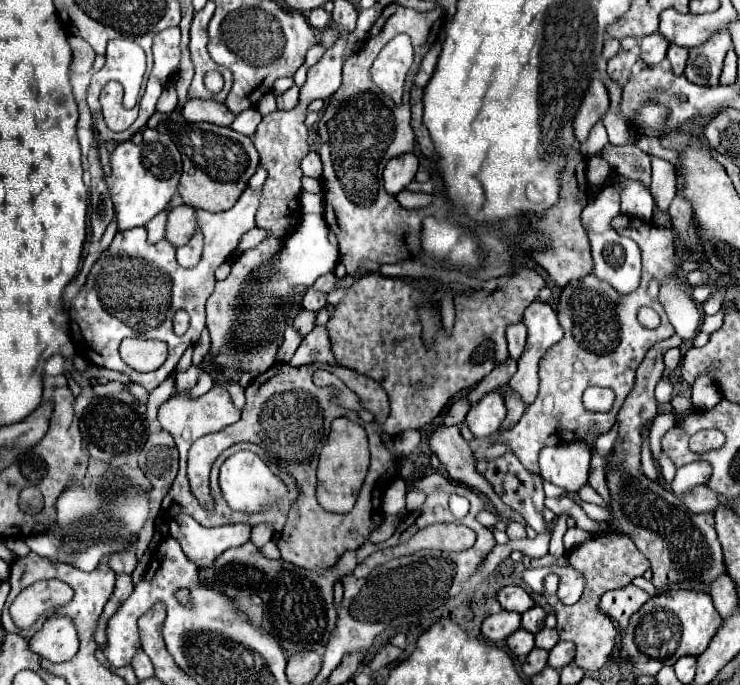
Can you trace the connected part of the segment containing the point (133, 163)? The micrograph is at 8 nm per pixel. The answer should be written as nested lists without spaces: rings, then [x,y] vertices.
[[[145,128],[143,142],[121,142],[111,156],[111,176],[107,186],[117,210],[117,228],[127,230],[147,224],[155,214],[163,212],[173,198],[181,178],[181,154],[169,134]]]

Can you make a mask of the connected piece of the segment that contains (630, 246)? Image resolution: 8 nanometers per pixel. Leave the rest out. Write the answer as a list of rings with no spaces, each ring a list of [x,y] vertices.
[[[613,184],[605,186],[583,210],[583,226],[591,242],[595,276],[613,286],[619,294],[631,294],[641,282],[641,254],[639,246],[633,240],[619,236],[611,226],[611,220],[619,214],[619,192],[621,192],[619,186]]]

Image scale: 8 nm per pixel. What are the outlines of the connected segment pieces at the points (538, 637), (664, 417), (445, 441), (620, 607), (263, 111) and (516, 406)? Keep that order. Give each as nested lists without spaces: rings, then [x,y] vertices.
[[[543,628],[541,632],[535,634],[535,646],[543,650],[551,650],[557,644],[557,640],[559,640],[557,630],[551,630],[551,628]]]
[[[659,414],[659,416],[655,416],[655,420],[653,420],[653,424],[651,424],[651,434],[649,434],[649,438],[651,438],[651,452],[653,452],[653,460],[655,460],[655,468],[657,468],[657,472],[661,470],[659,468],[659,454],[661,454],[661,438],[663,438],[663,434],[671,428],[671,426],[675,426],[675,416],[673,414]]]
[[[439,426],[429,442],[431,450],[439,456],[447,476],[453,482],[459,482],[467,488],[479,490],[481,494],[485,494],[489,498],[489,502],[495,506],[497,514],[501,518],[507,518],[511,522],[521,522],[525,526],[525,520],[519,512],[511,510],[507,504],[501,502],[501,498],[495,494],[493,486],[483,478],[483,474],[477,472],[475,468],[475,460],[473,460],[473,452],[469,448],[469,444],[463,440],[461,432],[457,426]]]
[[[627,584],[625,588],[605,592],[599,600],[599,608],[601,608],[601,612],[609,614],[611,618],[615,618],[619,622],[621,636],[623,636],[631,614],[635,614],[647,600],[649,600],[649,596],[643,590],[631,590],[631,584]]]
[[[269,92],[269,94],[265,94],[265,96],[259,100],[259,114],[261,114],[261,116],[267,116],[267,114],[271,114],[271,112],[275,112],[275,110],[277,110],[277,106],[275,106],[275,94]]]
[[[509,390],[509,392],[505,394],[505,404],[507,404],[507,418],[505,418],[503,424],[501,424],[501,432],[513,428],[513,426],[519,422],[519,418],[523,416],[523,412],[525,412],[523,400],[521,400],[519,394],[515,394],[513,390]]]

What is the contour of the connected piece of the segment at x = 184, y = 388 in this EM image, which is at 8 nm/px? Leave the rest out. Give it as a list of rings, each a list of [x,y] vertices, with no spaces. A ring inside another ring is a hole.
[[[203,362],[199,366],[191,366],[189,370],[185,372],[179,372],[177,378],[175,378],[175,384],[177,384],[177,394],[187,394],[199,380],[199,374],[203,372]]]

